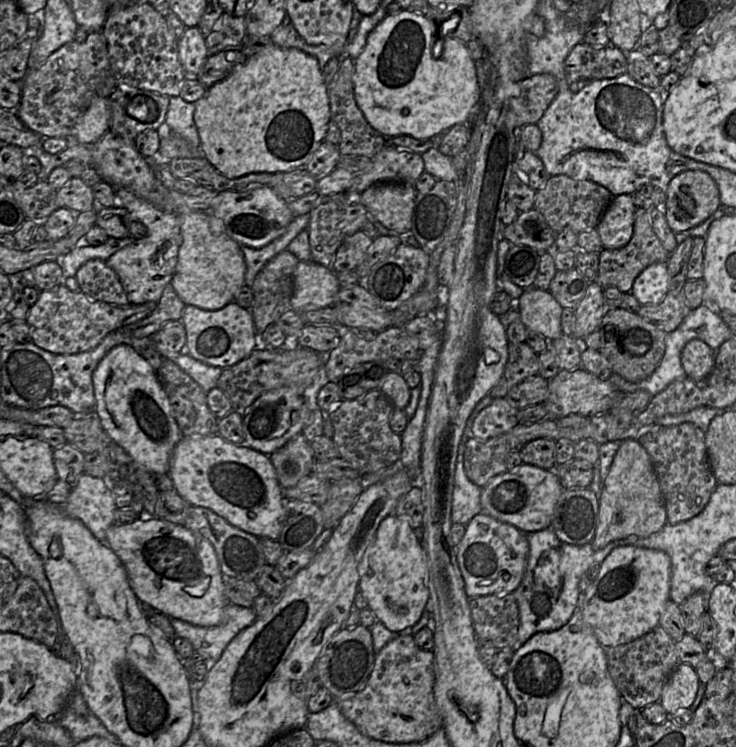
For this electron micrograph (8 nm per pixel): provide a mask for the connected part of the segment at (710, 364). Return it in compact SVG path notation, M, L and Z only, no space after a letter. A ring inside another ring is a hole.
M690 340L681 353L681 363L686 375L693 380L706 378L714 368L715 353L704 341Z

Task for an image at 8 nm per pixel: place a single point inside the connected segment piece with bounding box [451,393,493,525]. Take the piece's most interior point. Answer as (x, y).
(466, 503)

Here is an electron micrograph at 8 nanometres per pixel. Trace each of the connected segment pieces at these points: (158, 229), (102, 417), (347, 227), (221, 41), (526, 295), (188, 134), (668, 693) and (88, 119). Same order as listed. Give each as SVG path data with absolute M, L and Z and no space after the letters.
M115 187L113 207L125 208L132 220L146 226L147 234L137 239L134 244L114 253L105 262L116 272L130 304L158 303L165 286L171 283L178 260L179 247L182 243L179 214L164 212L122 187Z
M117 345L100 361L93 372L92 382L95 413L106 434L151 474L169 474L173 450L183 435L172 414L167 394L148 361L131 346Z
M355 191L323 196L309 214L307 231L311 248L311 261L329 268L331 268L335 254L344 239L360 231L366 220L370 218L361 201L361 194Z
M224 13L211 33L205 38L208 55L214 55L226 48L240 47L245 39L245 17Z
M524 289L516 301L516 308L528 330L552 341L563 334L561 315L563 307L548 290Z
M181 96L170 97L169 102L166 127L193 147L200 148L200 138L194 121L196 102L187 102Z
M680 662L667 679L659 702L670 716L679 710L690 708L699 684L696 669L687 663Z
M96 97L80 116L73 129L71 141L93 144L110 130L111 108L109 98Z

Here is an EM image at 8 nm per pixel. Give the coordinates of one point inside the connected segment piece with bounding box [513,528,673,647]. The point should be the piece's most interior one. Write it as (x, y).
(548, 594)

